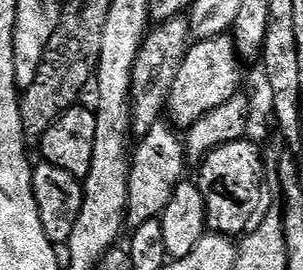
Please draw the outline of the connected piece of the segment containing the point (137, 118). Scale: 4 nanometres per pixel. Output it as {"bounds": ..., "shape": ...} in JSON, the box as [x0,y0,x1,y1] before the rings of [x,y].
{"bounds":[132,16,191,139],"shape":[[[176,16],[164,23],[157,24],[149,30],[144,39],[142,49],[132,74],[132,132],[135,138],[141,139],[154,127],[165,114],[169,101],[170,89],[185,60],[188,48],[191,46],[191,27],[187,18]]]}

